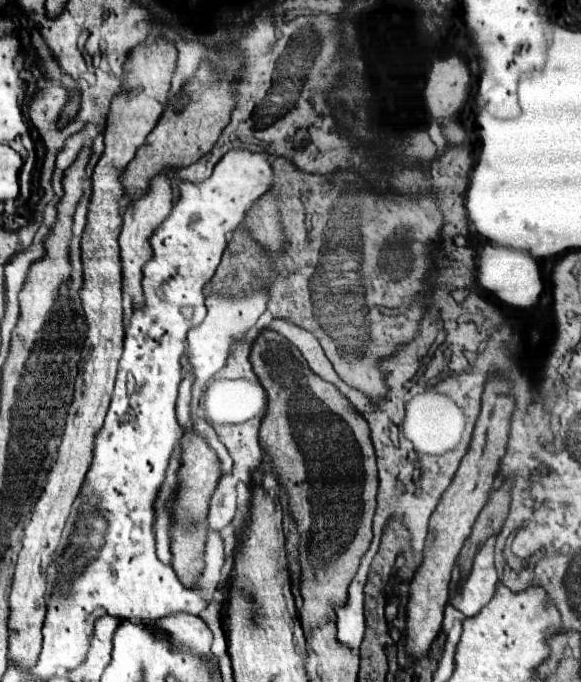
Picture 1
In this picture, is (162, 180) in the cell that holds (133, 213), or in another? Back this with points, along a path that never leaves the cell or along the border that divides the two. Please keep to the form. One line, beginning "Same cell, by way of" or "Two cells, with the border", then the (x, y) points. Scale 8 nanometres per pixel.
Same cell, by way of (150, 198)

